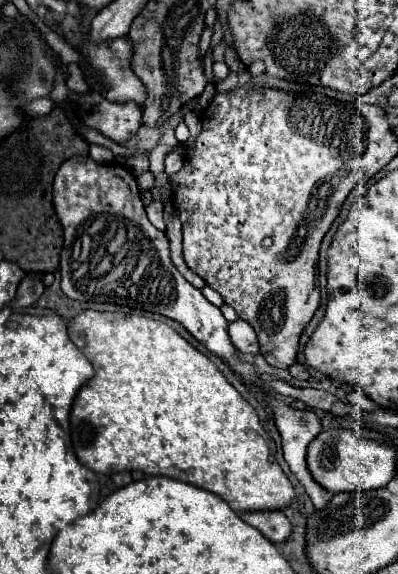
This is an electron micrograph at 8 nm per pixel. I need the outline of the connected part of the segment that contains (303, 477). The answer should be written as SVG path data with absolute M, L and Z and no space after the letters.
M268 398L268 400L270 400L272 412L276 414L276 426L278 426L278 432L280 432L280 436L282 436L282 450L284 450L284 458L286 458L286 462L288 462L288 466L290 466L290 472L292 472L292 474L300 480L300 484L306 488L308 496L310 496L312 502L314 502L314 508L322 508L322 506L332 498L332 494L326 492L326 490L322 490L322 488L312 480L312 476L310 476L310 472L308 472L308 468L306 468L306 448L308 448L308 444L318 436L318 432L320 432L320 420L318 420L318 416L316 416L312 410L294 410L294 408L290 408L288 404L282 404L282 402L278 402L278 400L272 400L272 398Z

